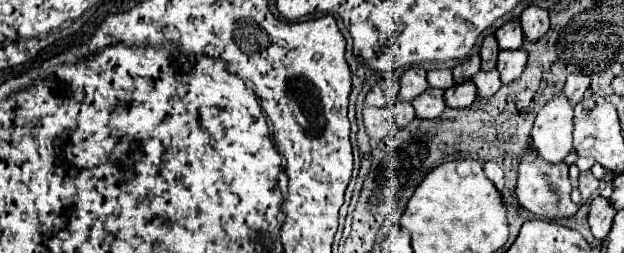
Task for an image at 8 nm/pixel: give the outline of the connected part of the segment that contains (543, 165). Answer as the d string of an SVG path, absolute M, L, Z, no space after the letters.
M531 146L527 148L525 156L519 162L517 168L517 200L523 208L527 208L529 212L537 214L543 220L557 220L557 218L569 218L577 212L577 204L571 202L571 182L569 182L569 166L565 162L557 162L551 164L547 160L543 160L537 150L533 150Z

